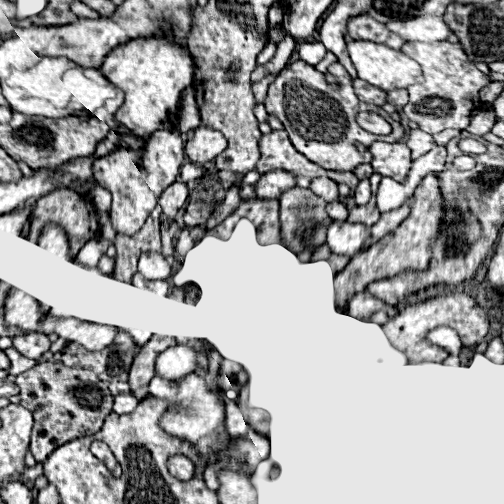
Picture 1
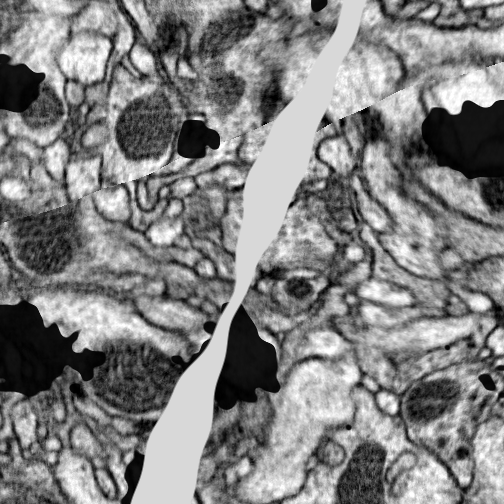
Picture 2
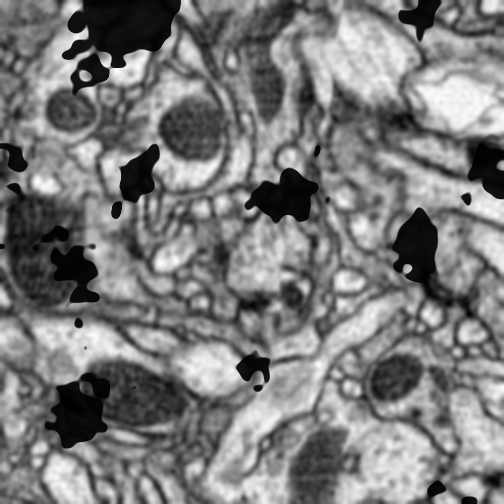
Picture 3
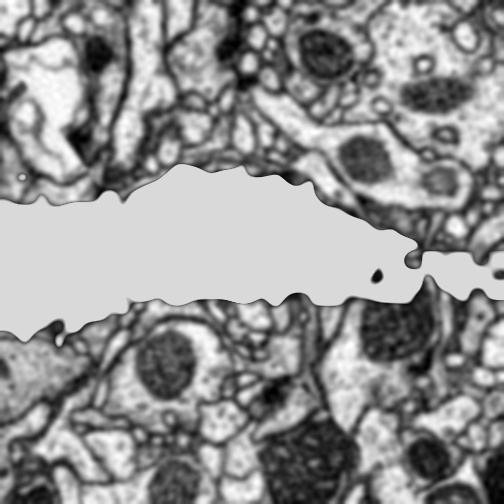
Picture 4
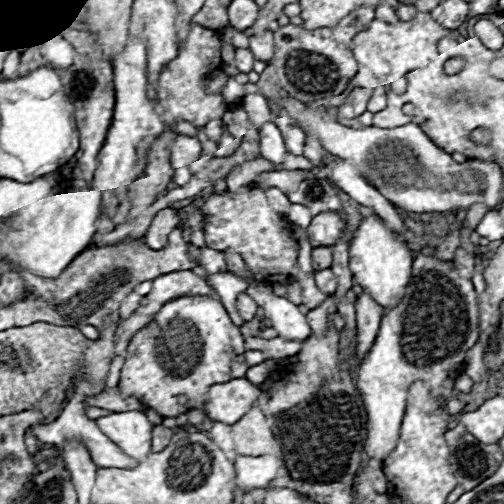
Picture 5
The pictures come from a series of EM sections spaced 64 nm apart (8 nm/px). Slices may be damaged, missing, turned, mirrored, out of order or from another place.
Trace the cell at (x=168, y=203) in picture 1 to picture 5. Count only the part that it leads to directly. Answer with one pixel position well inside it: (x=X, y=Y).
(x=159, y=157)

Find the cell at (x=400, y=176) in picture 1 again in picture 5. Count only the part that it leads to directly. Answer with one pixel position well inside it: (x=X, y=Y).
(x=226, y=401)

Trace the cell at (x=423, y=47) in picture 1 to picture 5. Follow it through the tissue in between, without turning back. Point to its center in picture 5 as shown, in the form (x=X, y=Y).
(x=191, y=477)

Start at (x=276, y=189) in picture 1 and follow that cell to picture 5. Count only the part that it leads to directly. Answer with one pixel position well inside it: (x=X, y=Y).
(x=211, y=259)

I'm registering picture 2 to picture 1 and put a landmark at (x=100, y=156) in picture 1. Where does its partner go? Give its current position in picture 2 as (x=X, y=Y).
(x=441, y=212)

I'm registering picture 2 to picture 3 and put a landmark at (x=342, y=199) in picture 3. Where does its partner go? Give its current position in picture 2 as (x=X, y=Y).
(x=379, y=221)

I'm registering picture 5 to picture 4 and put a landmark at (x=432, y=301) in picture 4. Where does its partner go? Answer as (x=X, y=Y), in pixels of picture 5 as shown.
(x=469, y=303)

